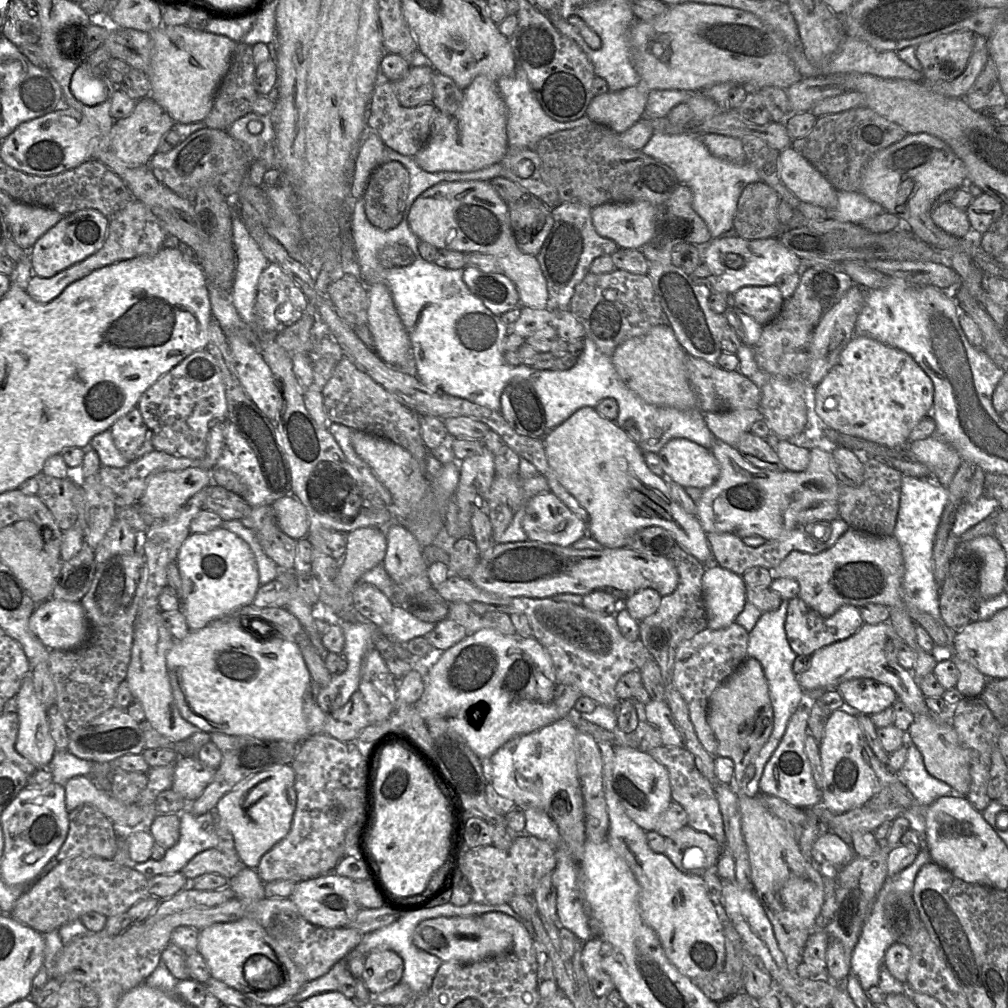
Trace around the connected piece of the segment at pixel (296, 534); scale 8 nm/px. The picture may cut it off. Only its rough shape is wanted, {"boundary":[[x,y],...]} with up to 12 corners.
{"boundary":[[292,495],[272,504],[276,525],[298,541],[309,532],[304,506]]}

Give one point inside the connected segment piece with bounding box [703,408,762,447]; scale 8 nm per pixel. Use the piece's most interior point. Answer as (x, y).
(728, 426)

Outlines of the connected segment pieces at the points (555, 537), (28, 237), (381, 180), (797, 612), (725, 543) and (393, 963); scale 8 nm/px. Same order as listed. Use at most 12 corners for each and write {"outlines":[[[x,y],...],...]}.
{"outlines":[[[551,491],[527,502],[529,541],[570,547],[588,534]],[[15,200],[2,208],[8,231],[24,251],[63,217]],[[390,161],[372,173],[365,213],[377,229],[402,221],[410,177]],[[797,596],[785,632],[796,655],[849,638],[864,621],[856,606],[823,617]],[[796,527],[758,547],[731,533],[707,533],[714,563],[742,576],[773,569],[792,551],[818,554],[825,542]],[[373,949],[360,978],[370,993],[397,985],[404,963],[397,953]]]}

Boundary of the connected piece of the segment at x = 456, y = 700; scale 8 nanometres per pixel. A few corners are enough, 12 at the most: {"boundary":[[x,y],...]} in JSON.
{"boundary":[[481,629],[434,656],[420,717],[480,759],[560,719],[550,655]]}

